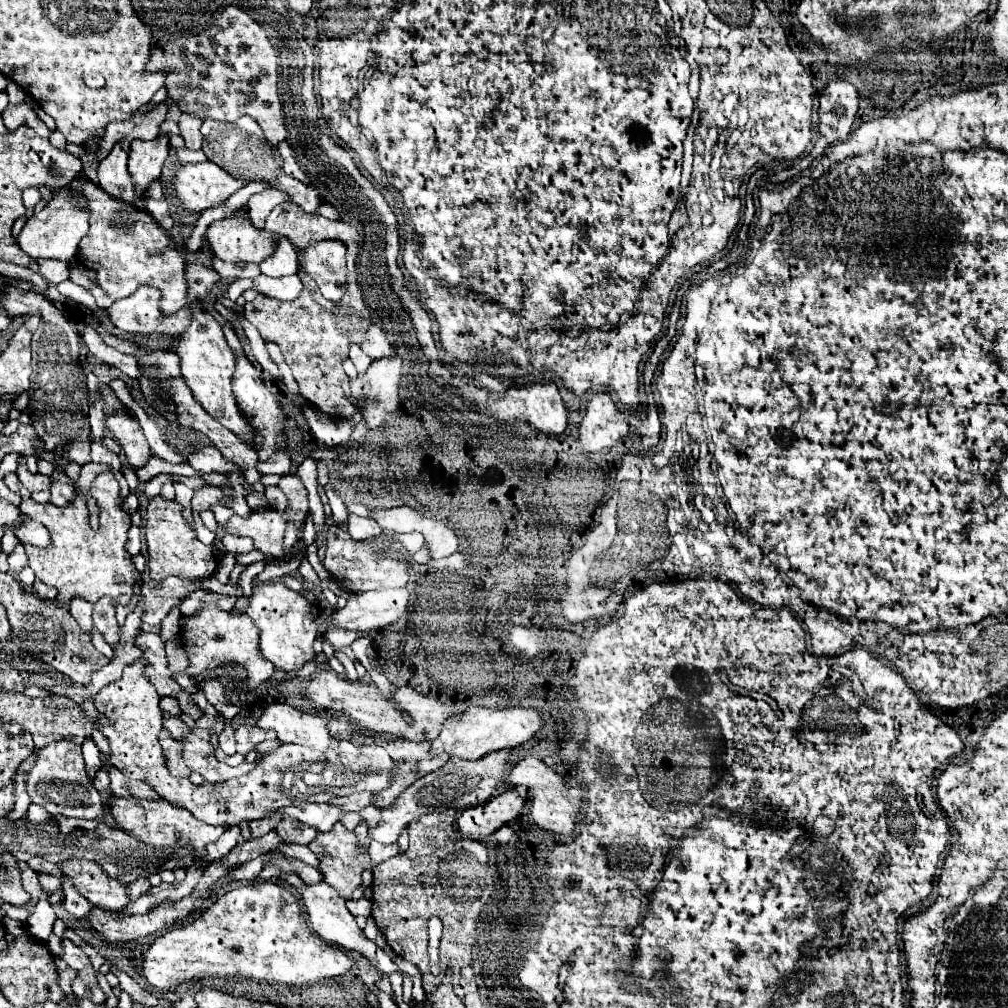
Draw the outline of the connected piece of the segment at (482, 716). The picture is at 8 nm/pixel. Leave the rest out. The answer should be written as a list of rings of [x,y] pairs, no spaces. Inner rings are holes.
[[[471,705],[465,715],[445,721],[439,737],[431,745],[433,755],[441,755],[447,751],[451,757],[461,759],[479,759],[491,751],[503,747],[519,747],[529,741],[539,729],[543,727],[541,713],[533,707],[511,707],[511,709],[491,709],[491,707],[477,707]]]

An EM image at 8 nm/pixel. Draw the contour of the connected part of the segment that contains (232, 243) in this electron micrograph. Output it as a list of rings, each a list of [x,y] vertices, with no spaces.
[[[247,207],[237,209],[229,217],[211,223],[209,229],[207,229],[207,241],[209,241],[211,249],[215,251],[215,255],[219,259],[223,259],[223,261],[251,261],[251,263],[259,263],[259,261],[263,261],[263,259],[273,255],[273,251],[275,251],[275,247],[277,247],[277,243],[281,239],[285,239],[285,237],[277,235],[273,231],[267,231],[267,229],[255,227],[251,217],[249,217],[249,209]]]

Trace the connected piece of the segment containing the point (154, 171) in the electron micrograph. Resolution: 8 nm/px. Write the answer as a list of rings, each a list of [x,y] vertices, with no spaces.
[[[161,133],[151,141],[135,139],[129,153],[129,171],[137,185],[137,191],[145,193],[147,185],[161,175],[163,161],[169,155],[169,135]]]

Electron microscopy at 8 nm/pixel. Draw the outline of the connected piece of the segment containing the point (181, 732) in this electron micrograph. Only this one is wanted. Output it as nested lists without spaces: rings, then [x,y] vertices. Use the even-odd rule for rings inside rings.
[[[175,717],[175,719],[163,719],[163,727],[175,737],[175,739],[183,739],[189,731],[189,727],[181,721],[181,717]]]

